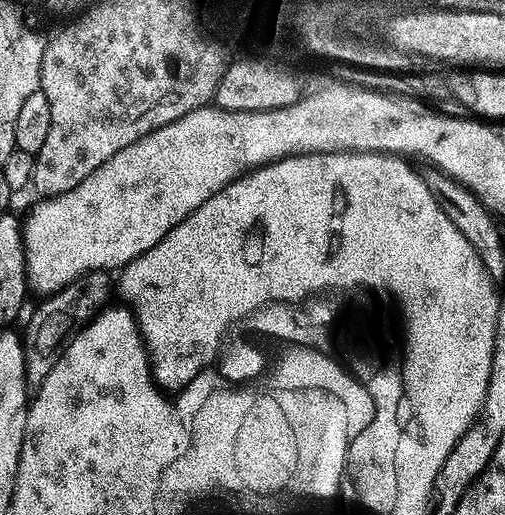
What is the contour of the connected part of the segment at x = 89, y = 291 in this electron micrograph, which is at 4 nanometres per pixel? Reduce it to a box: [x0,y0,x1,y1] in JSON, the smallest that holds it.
[22,272,114,390]

